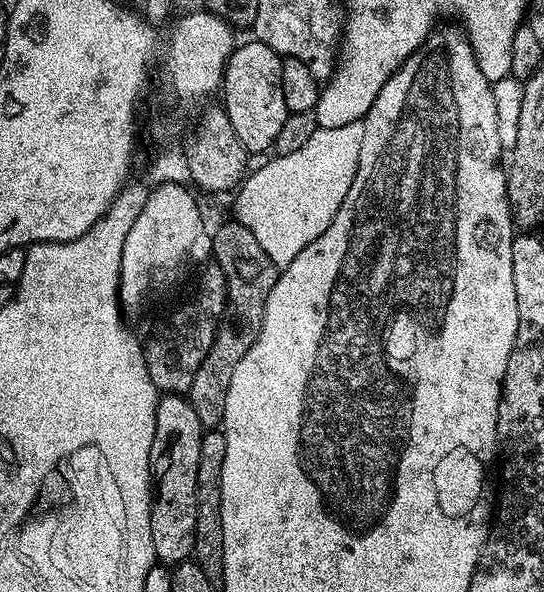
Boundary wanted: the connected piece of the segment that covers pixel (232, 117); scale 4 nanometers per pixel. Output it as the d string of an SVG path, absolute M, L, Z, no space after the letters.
M249 40L243 45L241 42L230 54L220 86L220 101L228 115L228 123L232 123L232 131L236 131L247 154L254 155L273 146L288 110L284 103L284 87L280 83L283 58L264 42Z

